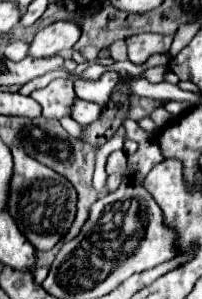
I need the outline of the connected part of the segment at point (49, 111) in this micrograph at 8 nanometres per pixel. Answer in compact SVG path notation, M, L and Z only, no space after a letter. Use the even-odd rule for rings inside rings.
M53 80L49 86L41 90L33 90L31 98L37 100L43 108L43 118L61 120L71 116L71 106L77 98L71 80Z

